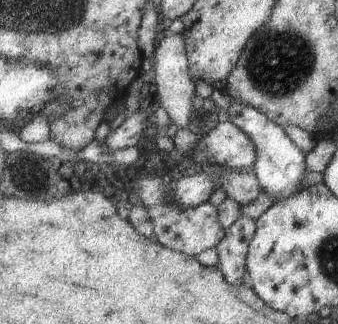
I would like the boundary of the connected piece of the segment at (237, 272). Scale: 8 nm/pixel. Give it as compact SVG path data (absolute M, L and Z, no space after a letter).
M241 216L228 230L222 242L216 247L219 252L218 268L235 287L250 284L246 259L251 240L255 237L256 221L249 216Z

